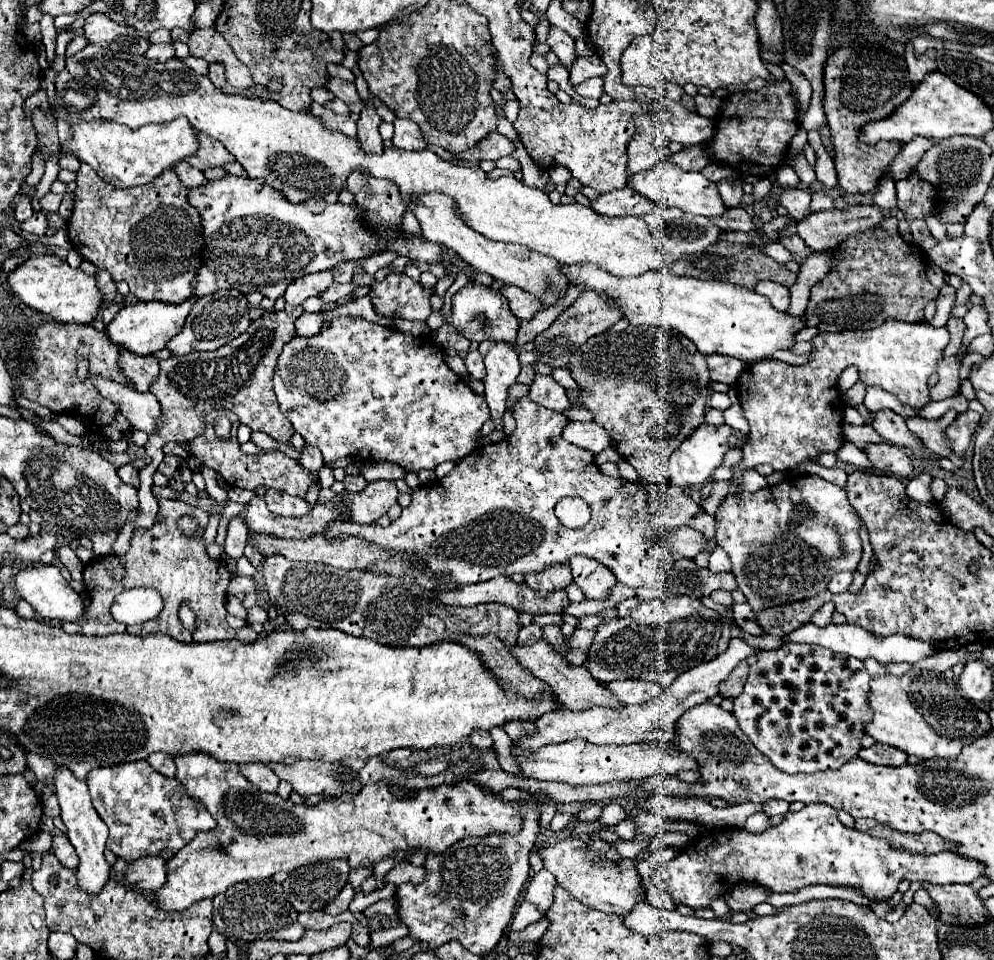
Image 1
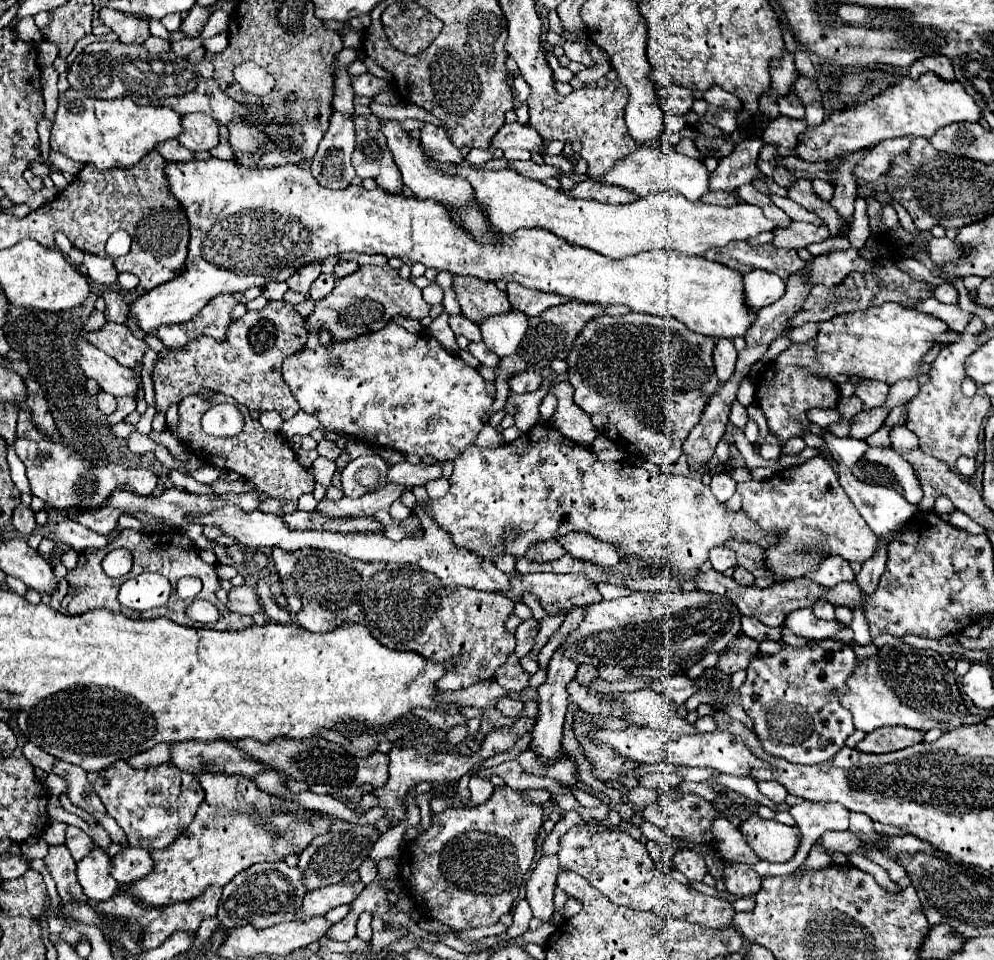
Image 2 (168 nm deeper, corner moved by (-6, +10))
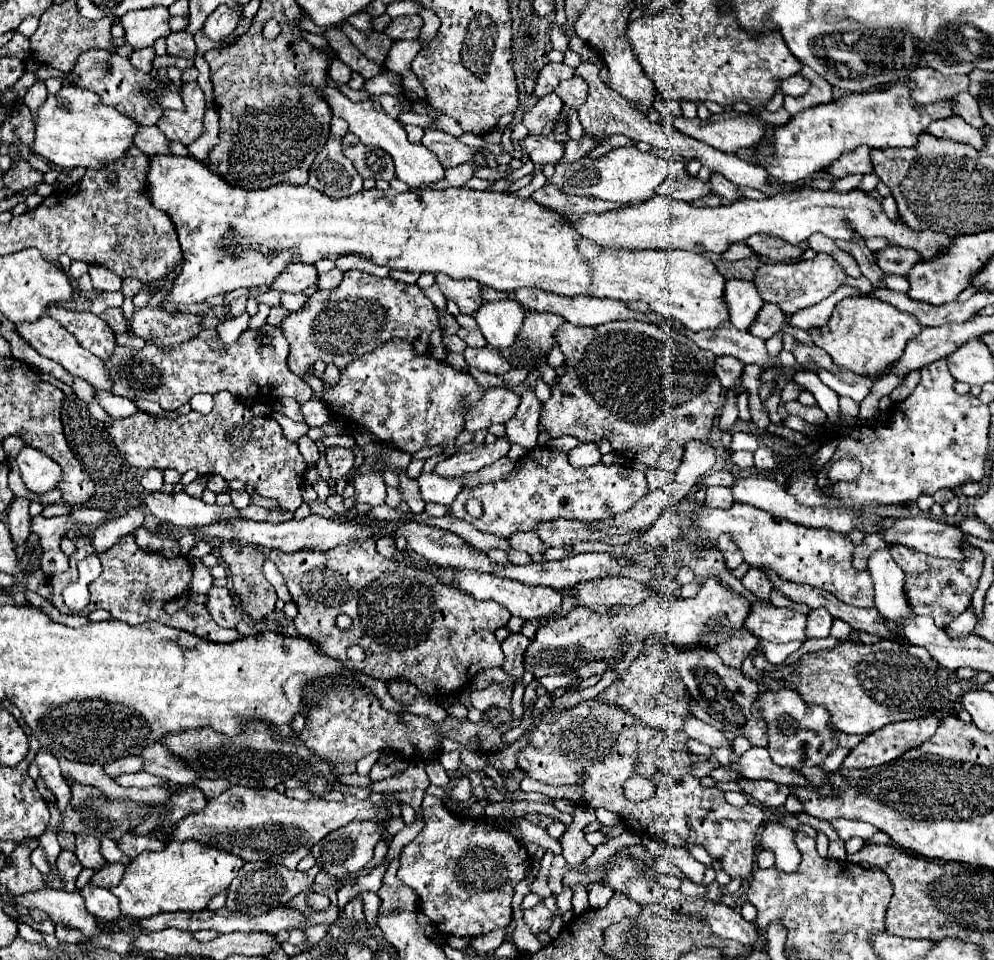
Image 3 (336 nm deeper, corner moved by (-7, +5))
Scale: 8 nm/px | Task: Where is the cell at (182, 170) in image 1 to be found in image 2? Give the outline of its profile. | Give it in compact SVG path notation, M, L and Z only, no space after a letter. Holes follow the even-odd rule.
M177 139L175 141L165 141L163 145L159 145L159 149L157 149L167 161L173 161L173 163L183 163L183 161L195 161L195 157L193 157L193 153L191 151L187 151Z

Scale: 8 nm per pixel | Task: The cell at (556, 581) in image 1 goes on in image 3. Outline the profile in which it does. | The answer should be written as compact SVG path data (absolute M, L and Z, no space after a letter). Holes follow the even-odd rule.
M530 530L530 532L516 532L510 536L510 546L514 550L522 550L526 554L534 554L534 552L544 552L546 546L544 542L540 542L540 538Z

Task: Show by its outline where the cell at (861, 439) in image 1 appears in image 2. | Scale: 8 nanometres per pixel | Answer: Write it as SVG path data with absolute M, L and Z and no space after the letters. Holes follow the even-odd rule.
M811 409L809 411L809 419L813 423L817 423L819 427L829 429L831 425L837 425L841 421L841 415L837 409Z

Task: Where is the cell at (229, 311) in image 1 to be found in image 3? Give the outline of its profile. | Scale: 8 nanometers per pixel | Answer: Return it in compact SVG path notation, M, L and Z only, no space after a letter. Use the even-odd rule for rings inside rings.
M142 306L136 308L130 318L130 328L134 328L134 334L146 340L148 344L168 348L178 346L180 342L186 342L200 334L202 316L196 314L170 314L162 306Z

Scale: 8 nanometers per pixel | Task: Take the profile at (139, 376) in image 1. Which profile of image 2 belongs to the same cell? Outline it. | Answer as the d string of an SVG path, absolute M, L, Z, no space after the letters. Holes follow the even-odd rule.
M105 323L99 331L91 331L85 335L89 343L95 343L101 351L117 359L125 367L137 367L143 361L145 351L149 349L143 339L137 339L127 325Z

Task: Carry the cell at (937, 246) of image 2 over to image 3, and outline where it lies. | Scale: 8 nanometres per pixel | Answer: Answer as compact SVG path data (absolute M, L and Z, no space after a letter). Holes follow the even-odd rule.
M886 246L878 252L874 252L876 264L884 274L898 274L898 276L906 276L910 266L914 266L920 258L914 250L904 250L904 248L896 248L896 246Z

